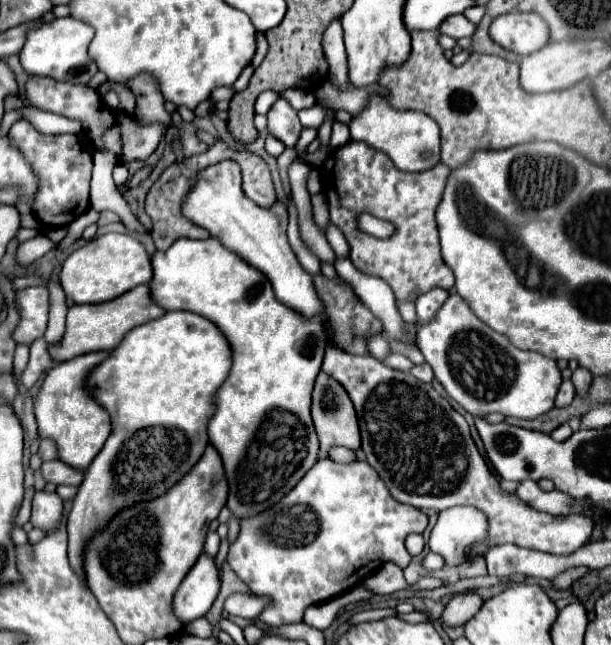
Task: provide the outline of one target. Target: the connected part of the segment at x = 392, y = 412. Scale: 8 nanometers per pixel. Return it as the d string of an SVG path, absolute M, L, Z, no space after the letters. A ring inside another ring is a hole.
M328 344L322 370L336 378L346 392L350 394L358 420L360 420L360 432L362 432L362 450L368 458L368 464L382 476L392 496L404 504L416 506L420 510L432 508L432 510L446 510L452 506L474 506L482 510L488 516L490 522L490 534L488 544L516 544L522 548L532 548L540 552L552 552L552 554L570 554L576 548L584 546L590 540L594 522L590 516L580 514L564 514L564 516L552 516L546 512L538 512L526 502L522 502L516 494L504 492L500 488L498 478L490 472L484 458L480 456L472 436L468 422L464 416L460 416L448 400L444 400L430 384L424 384L416 380L408 372L398 372L394 368L388 368L386 364L378 362L372 356L352 356L344 350L334 348ZM450 486L452 490L446 492L442 488Z

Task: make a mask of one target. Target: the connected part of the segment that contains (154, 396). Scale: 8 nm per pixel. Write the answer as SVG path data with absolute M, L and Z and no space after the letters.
M166 312L164 318L150 320L130 330L122 344L112 350L112 356L90 374L86 388L110 412L112 433L106 442L106 452L100 452L86 468L84 482L78 488L68 516L68 558L78 574L84 574L84 546L116 512L164 494L200 460L208 444L208 420L216 410L216 390L232 368L232 348L224 338L220 328L200 314Z

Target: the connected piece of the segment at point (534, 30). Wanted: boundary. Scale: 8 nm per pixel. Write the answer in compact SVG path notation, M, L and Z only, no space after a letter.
M508 12L498 16L490 26L490 36L502 48L508 48L520 56L528 56L548 44L548 24L534 12Z

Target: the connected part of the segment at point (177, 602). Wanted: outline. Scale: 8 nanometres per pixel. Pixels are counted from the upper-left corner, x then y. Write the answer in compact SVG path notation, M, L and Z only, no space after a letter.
M202 554L192 570L186 574L182 586L174 596L174 612L176 616L188 624L190 620L202 618L220 592L218 568L212 556Z

